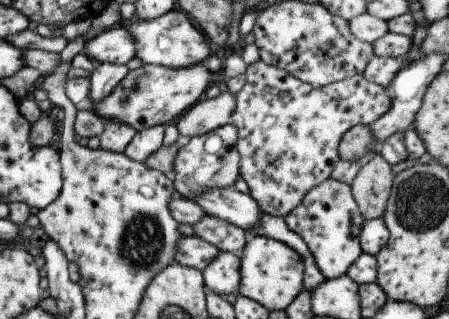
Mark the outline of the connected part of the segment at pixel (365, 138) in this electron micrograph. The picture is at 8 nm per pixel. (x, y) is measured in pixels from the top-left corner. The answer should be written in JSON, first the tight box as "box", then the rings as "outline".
{"box":[338,125,378,165],"outline":[[[368,125],[352,126],[338,142],[338,158],[348,163],[359,161],[361,165],[376,154],[377,150],[378,145],[374,144],[374,136]]]}

